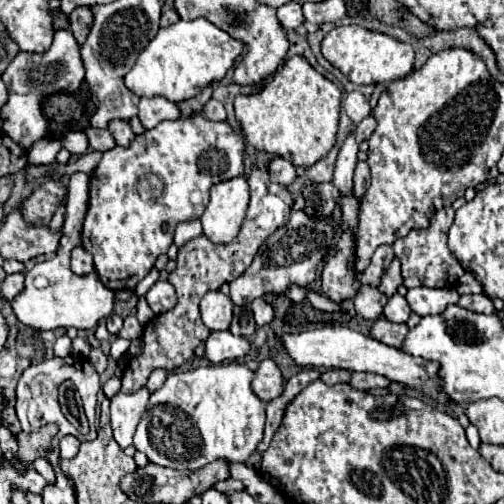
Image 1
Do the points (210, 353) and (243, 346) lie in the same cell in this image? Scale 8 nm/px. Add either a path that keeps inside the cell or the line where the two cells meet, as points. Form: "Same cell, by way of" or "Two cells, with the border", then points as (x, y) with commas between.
Same cell, by way of (220, 345)

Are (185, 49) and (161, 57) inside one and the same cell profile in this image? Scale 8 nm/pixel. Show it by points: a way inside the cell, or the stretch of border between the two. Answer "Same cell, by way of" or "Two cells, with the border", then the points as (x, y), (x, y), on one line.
Same cell, by way of (173, 50)

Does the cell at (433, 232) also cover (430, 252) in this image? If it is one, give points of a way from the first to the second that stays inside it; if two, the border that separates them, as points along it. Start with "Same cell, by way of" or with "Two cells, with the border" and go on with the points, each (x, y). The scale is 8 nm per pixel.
Same cell, by way of (433, 243)

